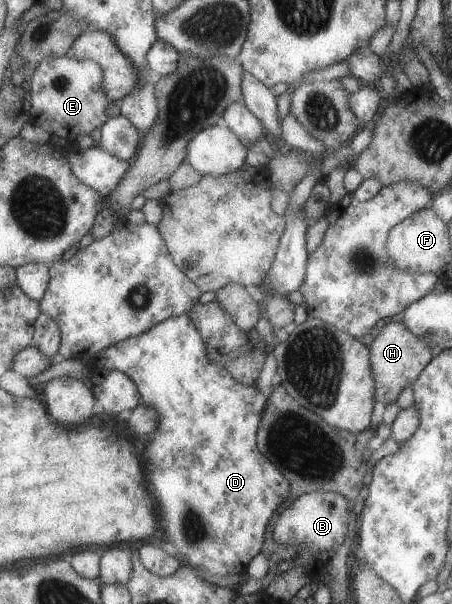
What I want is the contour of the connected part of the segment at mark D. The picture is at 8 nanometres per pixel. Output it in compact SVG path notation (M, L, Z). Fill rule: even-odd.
M187 314L164 319L162 323L155 324L154 327L150 327L139 335L121 340L115 345L105 348L104 352L100 352L100 356L98 356L98 368L106 370L106 366L114 366L116 370L121 370L128 376L135 384L142 402L155 408L157 412L158 434L154 434L150 438L150 444L144 446L144 458L148 464L148 488L152 488L152 496L156 496L156 502L159 506L161 537L168 540L176 548L176 557L183 564L220 576L235 573L244 576L247 572L246 566L252 557L260 553L262 536L264 536L264 528L266 528L268 518L272 516L272 512L278 510L278 506L289 493L289 482L284 478L284 475L277 468L274 468L272 462L268 462L256 448L256 430L258 430L258 422L260 422L262 411L266 406L267 397L258 389L234 380L224 367L214 364L206 358L200 333Z

